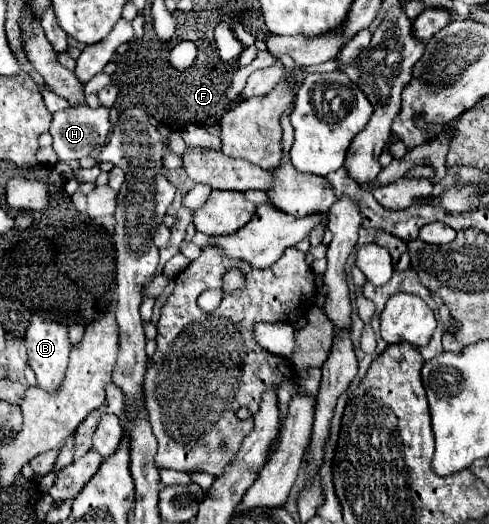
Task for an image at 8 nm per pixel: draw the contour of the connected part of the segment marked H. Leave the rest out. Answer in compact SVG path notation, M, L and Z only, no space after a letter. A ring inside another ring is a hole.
M87 104L71 106L63 112L53 114L53 122L49 128L53 136L53 150L63 162L77 162L79 158L89 156L91 152L99 152L109 138L111 132L111 122L109 122L109 108L99 106L99 108L89 108Z

